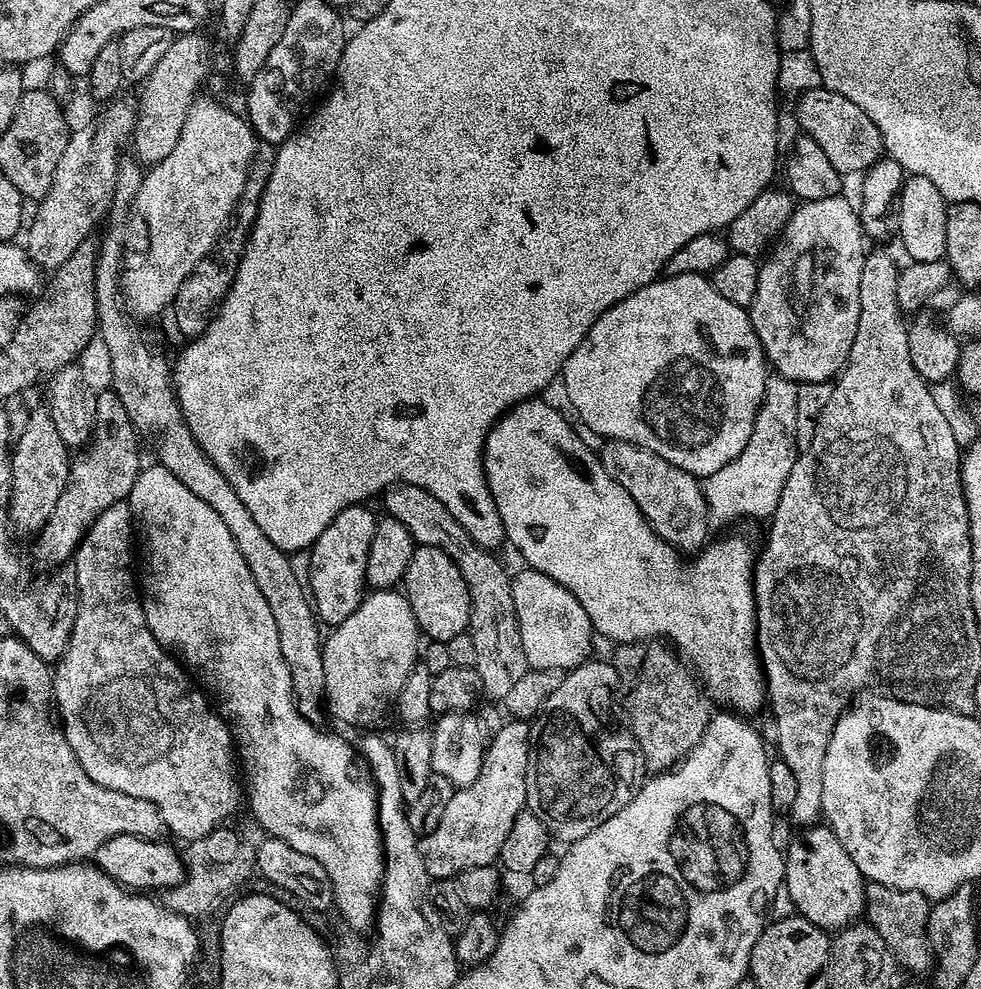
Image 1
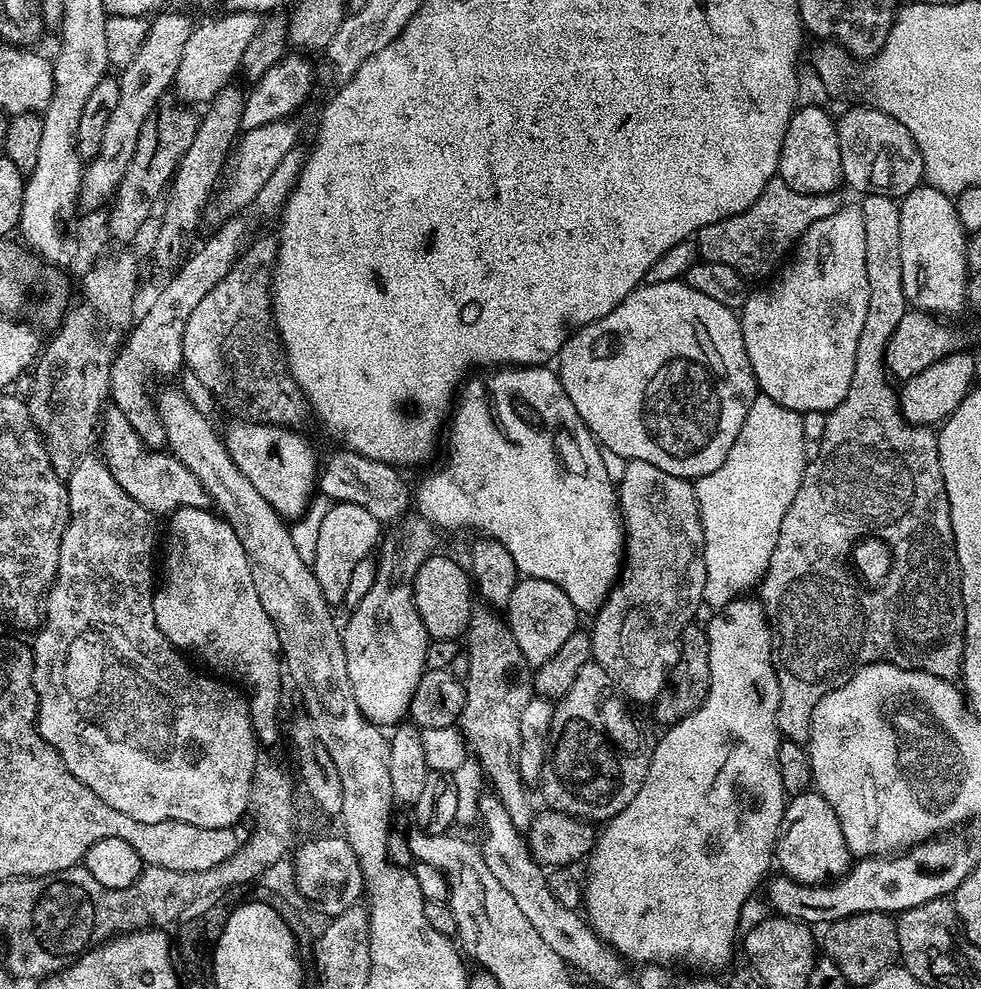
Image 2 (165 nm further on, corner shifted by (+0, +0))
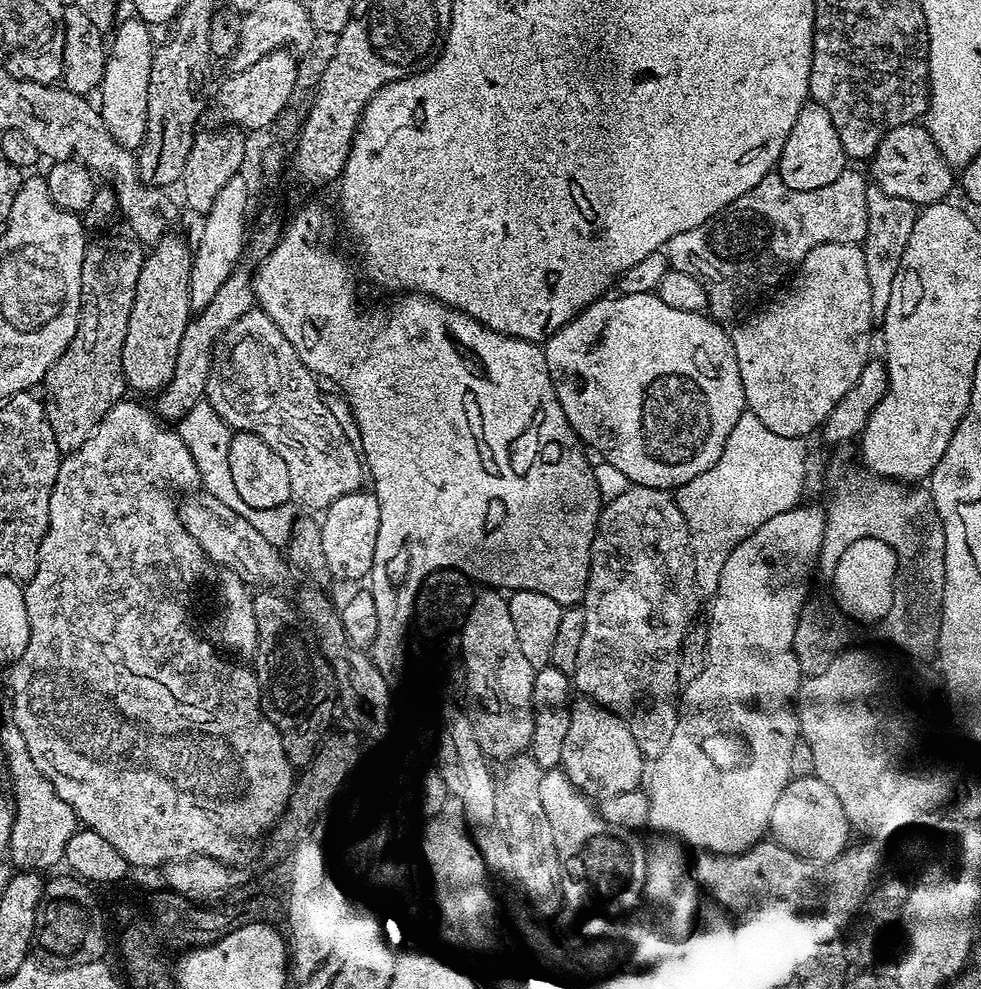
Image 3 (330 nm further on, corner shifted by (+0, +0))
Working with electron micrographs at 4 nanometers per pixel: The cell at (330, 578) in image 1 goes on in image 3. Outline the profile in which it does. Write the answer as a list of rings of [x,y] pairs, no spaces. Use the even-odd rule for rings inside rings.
[[[371,490],[342,494],[338,502],[323,509],[324,520],[319,521],[322,534],[323,567],[340,580],[360,580],[369,575],[374,562],[374,545],[378,543],[378,522],[382,522],[382,510],[378,510],[378,498]]]

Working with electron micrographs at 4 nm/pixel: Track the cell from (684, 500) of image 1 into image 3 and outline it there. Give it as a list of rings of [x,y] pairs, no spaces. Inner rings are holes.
[[[638,484],[629,486],[622,494],[618,494],[618,498],[607,501],[600,513],[596,537],[592,540],[590,574],[588,575],[588,584],[584,587],[584,599],[582,601],[582,607],[586,614],[586,626],[582,632],[582,642],[578,646],[576,669],[570,675],[577,693],[604,705],[605,708],[609,708],[614,715],[622,718],[622,722],[626,722],[626,726],[630,726],[630,730],[634,734],[634,742],[638,742],[638,746],[646,758],[660,756],[662,750],[666,750],[670,737],[674,735],[674,726],[678,719],[678,697],[682,692],[680,675],[678,674],[680,647],[690,625],[697,619],[696,611],[699,610],[700,603],[702,603],[702,597],[696,588],[696,553],[692,551],[692,535],[682,510],[676,504],[675,495],[662,488],[651,488]]]

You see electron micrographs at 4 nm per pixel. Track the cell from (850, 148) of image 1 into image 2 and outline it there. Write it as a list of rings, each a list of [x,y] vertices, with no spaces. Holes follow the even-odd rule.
[[[871,106],[863,107],[852,108],[836,120],[843,183],[859,194],[903,198],[906,193],[921,187],[924,180],[922,154],[910,130],[906,130],[898,118],[890,118],[890,114]]]

